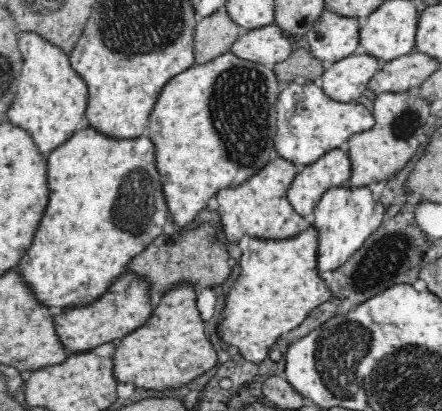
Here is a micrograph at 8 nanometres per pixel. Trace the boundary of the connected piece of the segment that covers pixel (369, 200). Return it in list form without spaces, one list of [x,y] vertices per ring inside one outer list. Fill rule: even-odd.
[[[333,185],[320,197],[311,217],[318,229],[318,268],[335,270],[345,263],[361,247],[363,241],[381,225],[385,208],[375,201],[367,185]]]

